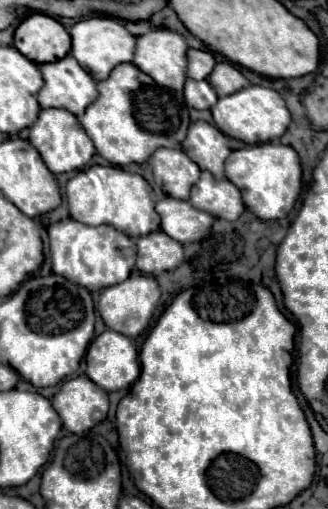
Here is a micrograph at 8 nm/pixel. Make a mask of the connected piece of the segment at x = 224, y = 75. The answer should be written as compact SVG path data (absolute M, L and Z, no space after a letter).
M218 62L212 70L212 74L208 76L210 86L216 90L218 96L226 96L226 94L234 94L234 90L242 90L246 88L250 82L242 76L242 72L228 64L228 62Z

